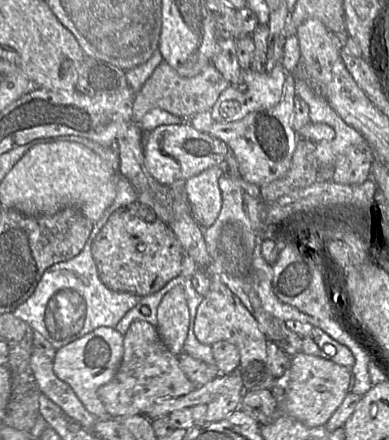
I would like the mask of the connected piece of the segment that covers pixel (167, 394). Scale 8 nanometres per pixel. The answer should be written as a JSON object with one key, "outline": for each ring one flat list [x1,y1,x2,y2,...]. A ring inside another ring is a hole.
{"outline":[[144,321,133,322,123,339,123,357,114,377,97,391,98,398,103,403,106,412,114,417,145,415,145,411,156,402,183,396,190,393,196,386,188,379,179,366,178,355,173,354,161,340,155,326]]}

